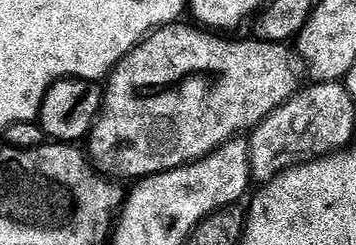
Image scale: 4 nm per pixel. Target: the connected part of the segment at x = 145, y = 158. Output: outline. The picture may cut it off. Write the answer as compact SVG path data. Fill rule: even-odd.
M189 24L190 26L182 25L161 26L149 38L141 42L122 61L121 66L109 75L102 96L102 112L98 115L98 120L88 135L88 142L94 145L94 154L92 150L93 161L107 175L117 176L119 179L134 178L133 180L141 180L149 178L152 174L163 174L181 166L189 166L192 162L199 162L200 159L207 158L214 150L219 150L226 142L231 142L233 138L253 131L254 127L259 126L273 110L283 106L289 98L294 97L299 90L303 89L304 81L302 82L302 74L304 78L304 63L289 45L280 42L263 42L261 40L253 40L254 42L233 42L230 39L233 37L219 36L217 33L207 32L205 29L199 28L194 24Z

